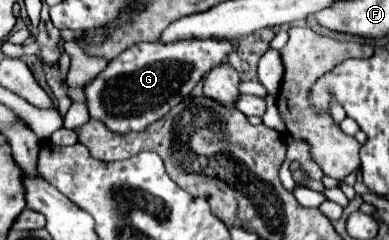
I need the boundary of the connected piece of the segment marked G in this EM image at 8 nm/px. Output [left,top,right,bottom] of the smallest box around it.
[86,40,234,134]

